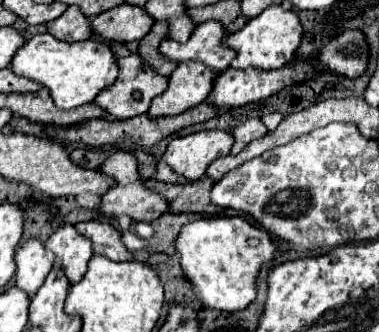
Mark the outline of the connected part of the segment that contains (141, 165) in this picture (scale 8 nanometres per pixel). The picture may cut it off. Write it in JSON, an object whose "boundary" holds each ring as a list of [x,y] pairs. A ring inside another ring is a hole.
{"boundary":[[[142,150],[136,152],[136,158],[138,158],[138,174],[140,174],[140,178],[142,178],[142,180],[152,178],[154,172],[156,172],[156,162],[154,162],[154,158],[152,158],[150,154],[142,152]]]}

